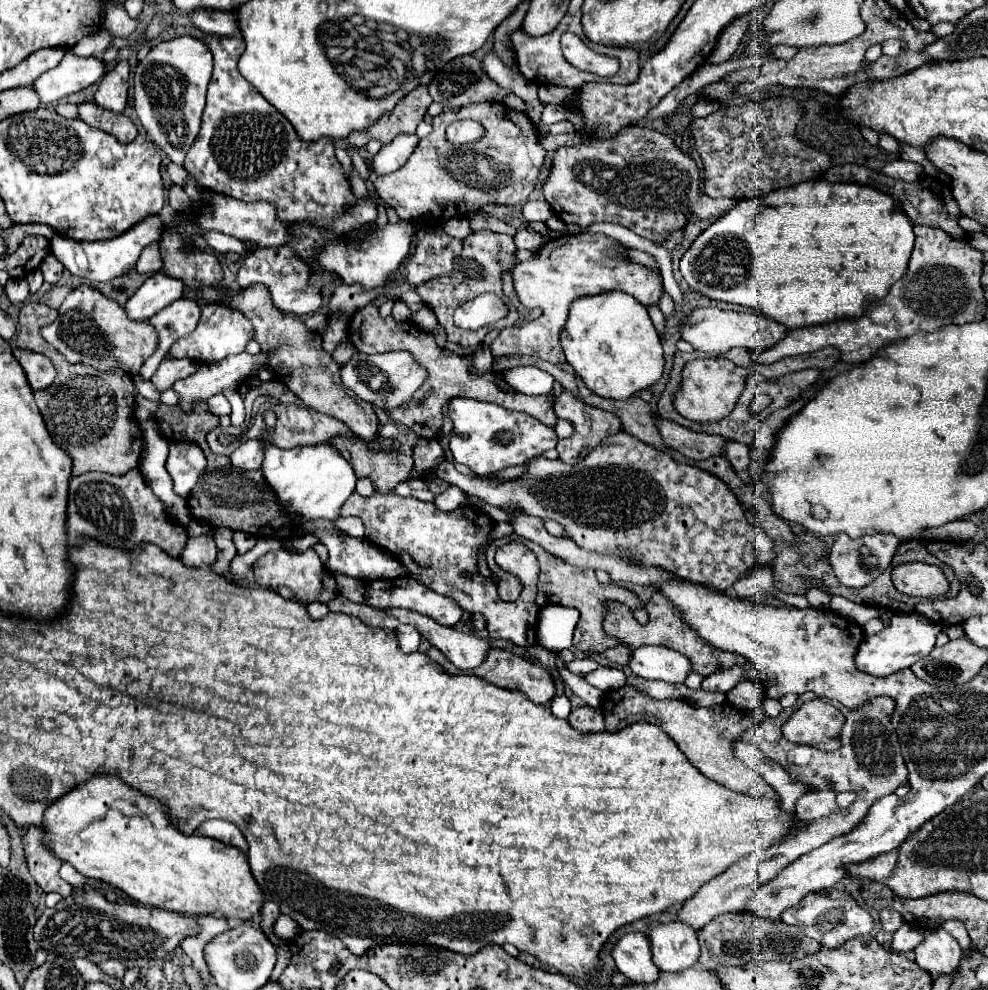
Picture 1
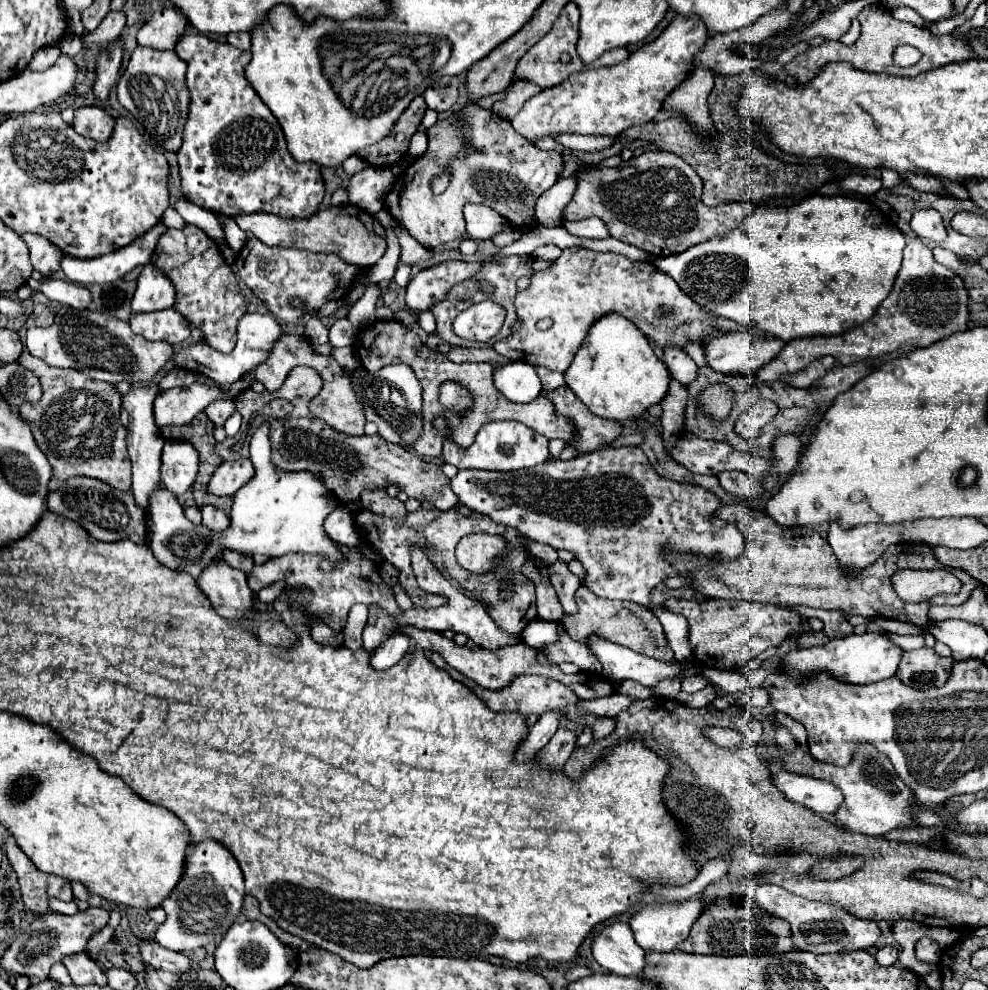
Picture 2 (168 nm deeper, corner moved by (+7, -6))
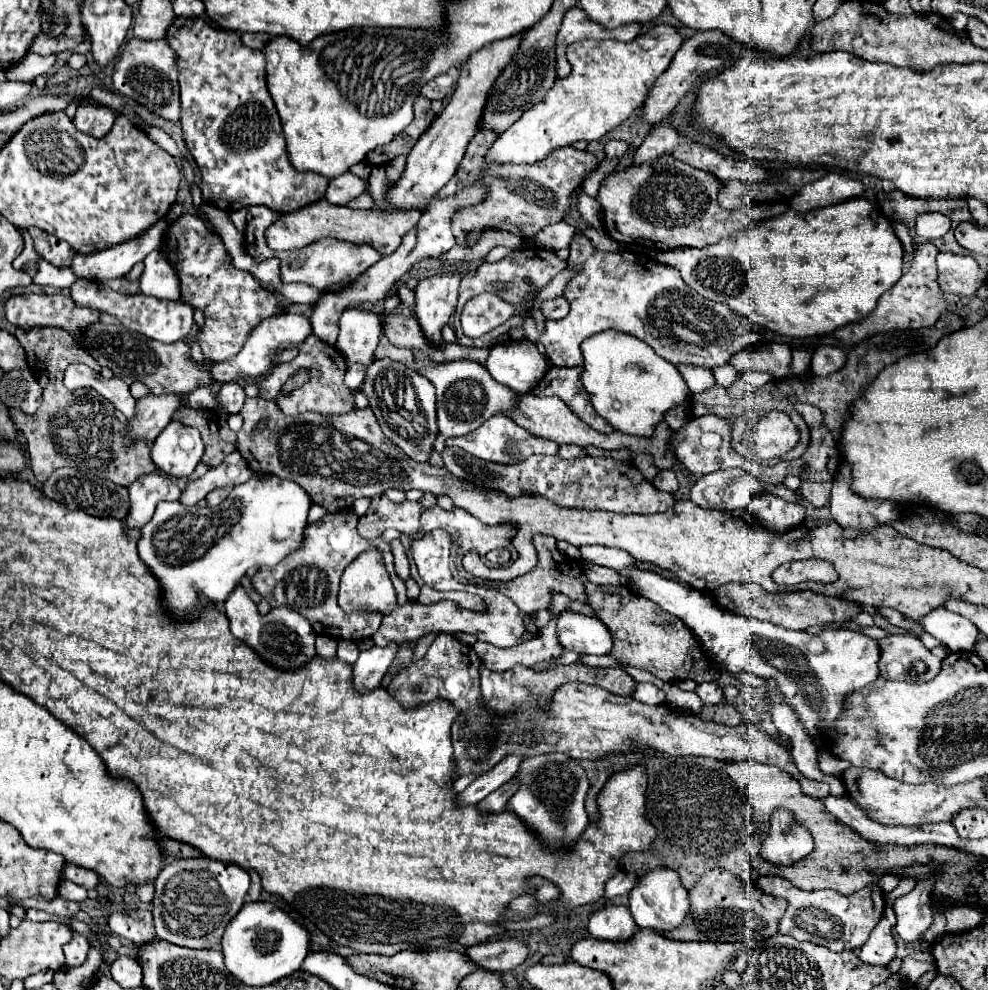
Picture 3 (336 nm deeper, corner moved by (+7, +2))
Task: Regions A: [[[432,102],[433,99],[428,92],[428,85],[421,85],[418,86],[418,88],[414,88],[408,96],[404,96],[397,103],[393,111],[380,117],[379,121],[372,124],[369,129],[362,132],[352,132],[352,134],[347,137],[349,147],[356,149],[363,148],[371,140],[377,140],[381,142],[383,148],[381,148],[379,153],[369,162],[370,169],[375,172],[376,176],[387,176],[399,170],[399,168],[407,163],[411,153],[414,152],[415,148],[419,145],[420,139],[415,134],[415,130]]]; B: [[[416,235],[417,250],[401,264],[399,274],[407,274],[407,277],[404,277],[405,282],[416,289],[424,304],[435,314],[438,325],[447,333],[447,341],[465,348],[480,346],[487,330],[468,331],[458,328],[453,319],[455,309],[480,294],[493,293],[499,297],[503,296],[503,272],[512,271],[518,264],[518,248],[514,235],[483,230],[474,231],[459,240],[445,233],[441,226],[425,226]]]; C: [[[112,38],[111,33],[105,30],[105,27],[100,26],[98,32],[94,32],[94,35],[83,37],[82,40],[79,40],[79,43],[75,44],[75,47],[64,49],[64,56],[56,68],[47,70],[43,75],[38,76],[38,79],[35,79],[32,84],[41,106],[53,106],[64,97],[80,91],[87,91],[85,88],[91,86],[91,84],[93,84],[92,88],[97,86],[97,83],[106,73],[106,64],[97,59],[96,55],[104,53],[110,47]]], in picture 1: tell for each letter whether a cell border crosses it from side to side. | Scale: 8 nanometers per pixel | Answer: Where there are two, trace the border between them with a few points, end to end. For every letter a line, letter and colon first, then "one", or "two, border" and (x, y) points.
A: two, border (414, 133), (400, 133), (383, 146)
B: two, border (462, 240), (462, 249), (453, 260), (452, 271), (448, 275), (428, 279), (415, 288)
C: two, border (72, 48), (71, 50), (77, 55), (95, 56)

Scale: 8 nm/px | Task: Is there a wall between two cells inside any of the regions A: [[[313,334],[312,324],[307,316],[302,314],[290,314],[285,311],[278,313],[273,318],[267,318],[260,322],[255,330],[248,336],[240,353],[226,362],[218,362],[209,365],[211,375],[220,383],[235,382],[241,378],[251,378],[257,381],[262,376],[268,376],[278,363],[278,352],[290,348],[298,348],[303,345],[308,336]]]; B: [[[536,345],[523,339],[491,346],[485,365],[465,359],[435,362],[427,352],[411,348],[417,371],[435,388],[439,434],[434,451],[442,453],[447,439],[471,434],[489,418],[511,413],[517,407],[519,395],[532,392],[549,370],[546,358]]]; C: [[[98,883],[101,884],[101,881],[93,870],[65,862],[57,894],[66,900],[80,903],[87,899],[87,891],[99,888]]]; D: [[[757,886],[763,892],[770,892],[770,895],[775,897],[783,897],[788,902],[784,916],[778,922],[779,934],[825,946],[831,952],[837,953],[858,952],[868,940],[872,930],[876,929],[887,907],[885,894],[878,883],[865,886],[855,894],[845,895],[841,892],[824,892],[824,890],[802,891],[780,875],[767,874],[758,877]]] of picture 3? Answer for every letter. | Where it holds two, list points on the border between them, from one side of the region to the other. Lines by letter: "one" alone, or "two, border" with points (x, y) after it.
A: one
B: two, border (485, 365), (487, 371), (497, 381), (508, 385), (519, 394)
C: two, border (61, 879), (68, 879), (78, 883), (86, 891)
D: one

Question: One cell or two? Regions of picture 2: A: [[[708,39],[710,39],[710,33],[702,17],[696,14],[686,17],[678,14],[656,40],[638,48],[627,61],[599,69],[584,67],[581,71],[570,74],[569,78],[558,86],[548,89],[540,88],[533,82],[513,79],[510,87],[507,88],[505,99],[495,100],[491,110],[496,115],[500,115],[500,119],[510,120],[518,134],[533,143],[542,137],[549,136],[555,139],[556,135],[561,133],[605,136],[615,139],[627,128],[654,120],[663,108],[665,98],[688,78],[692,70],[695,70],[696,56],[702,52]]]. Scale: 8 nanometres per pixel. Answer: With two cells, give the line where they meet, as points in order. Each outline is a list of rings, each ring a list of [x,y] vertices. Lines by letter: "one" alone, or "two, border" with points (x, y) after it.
A: two, border (543, 89), (530, 97), (511, 120)

